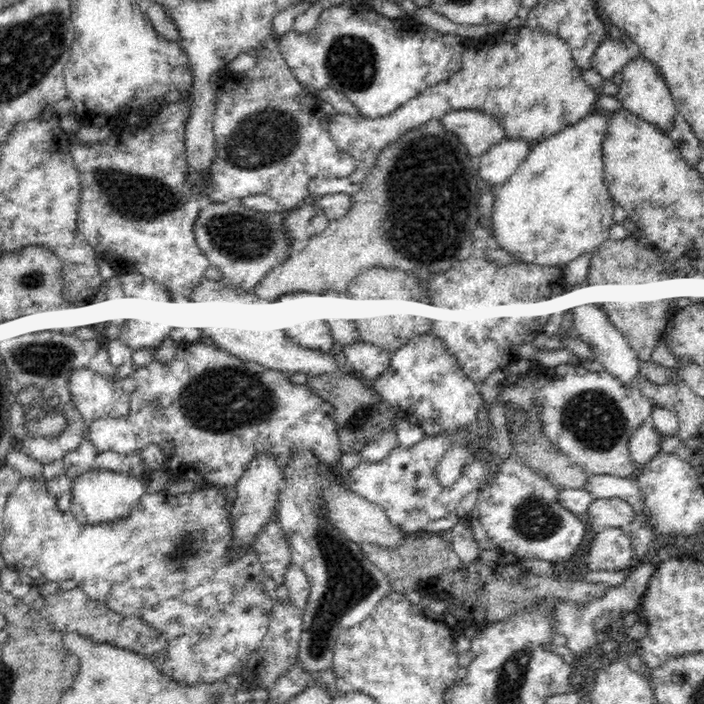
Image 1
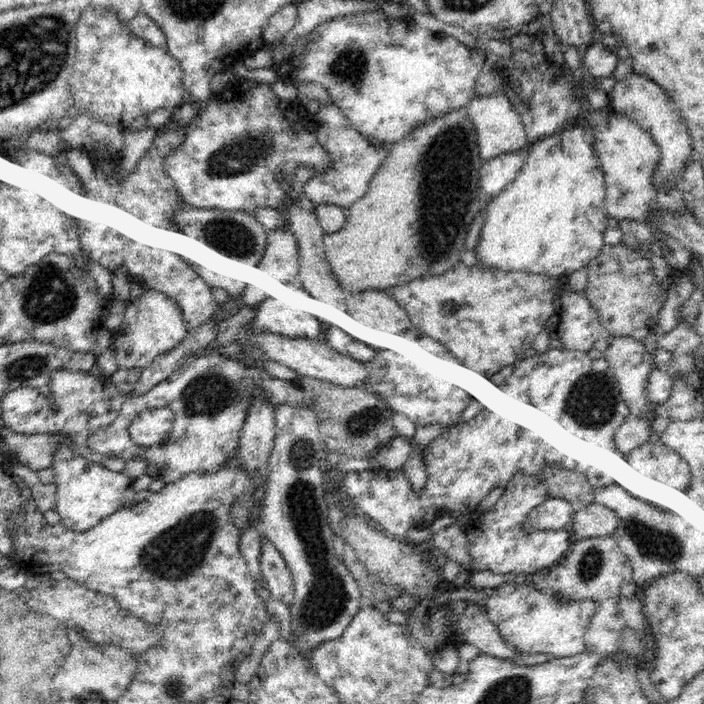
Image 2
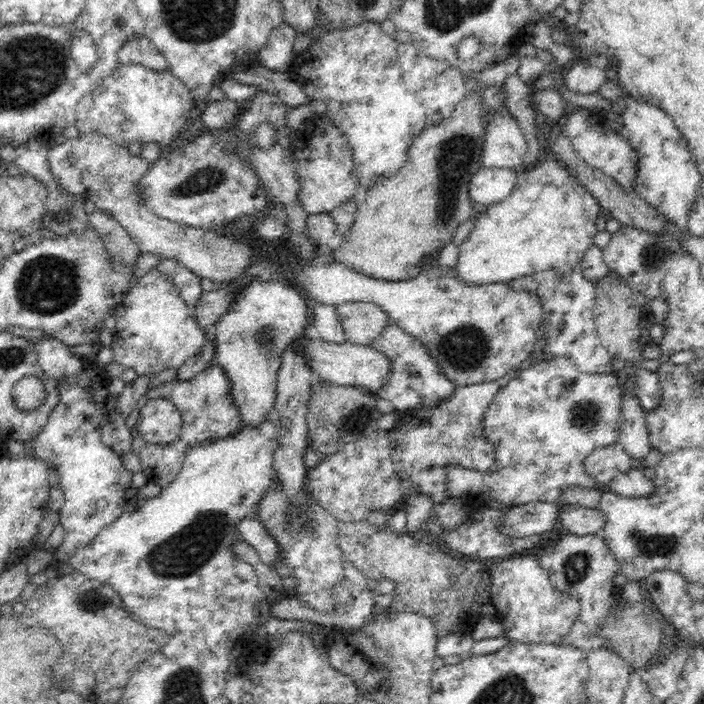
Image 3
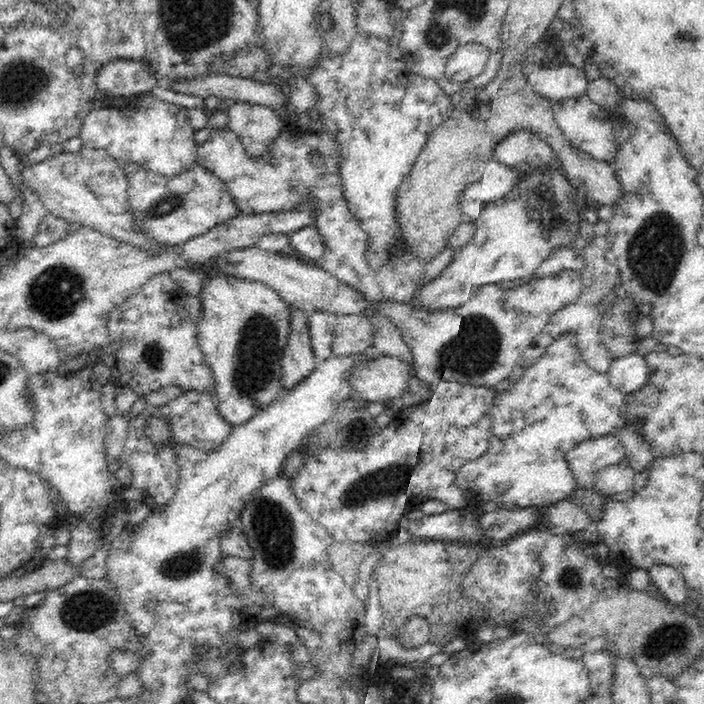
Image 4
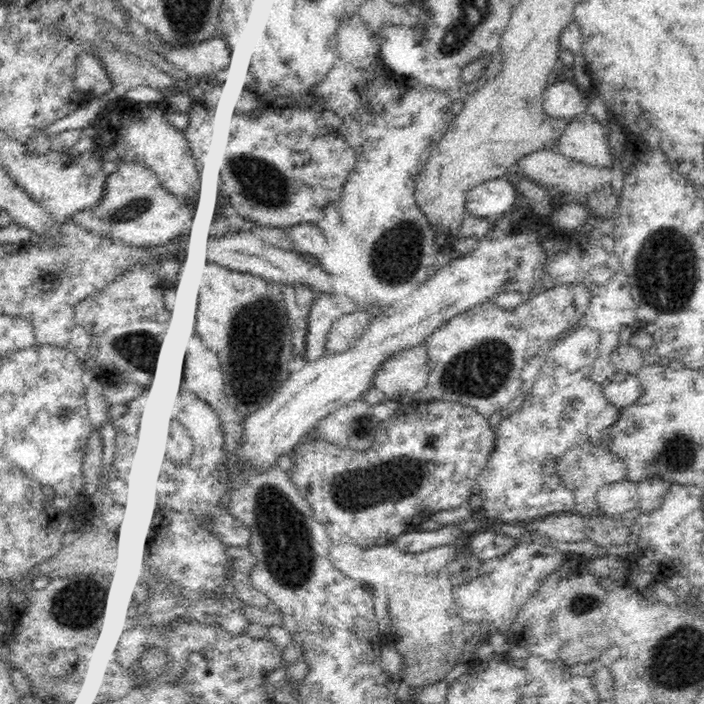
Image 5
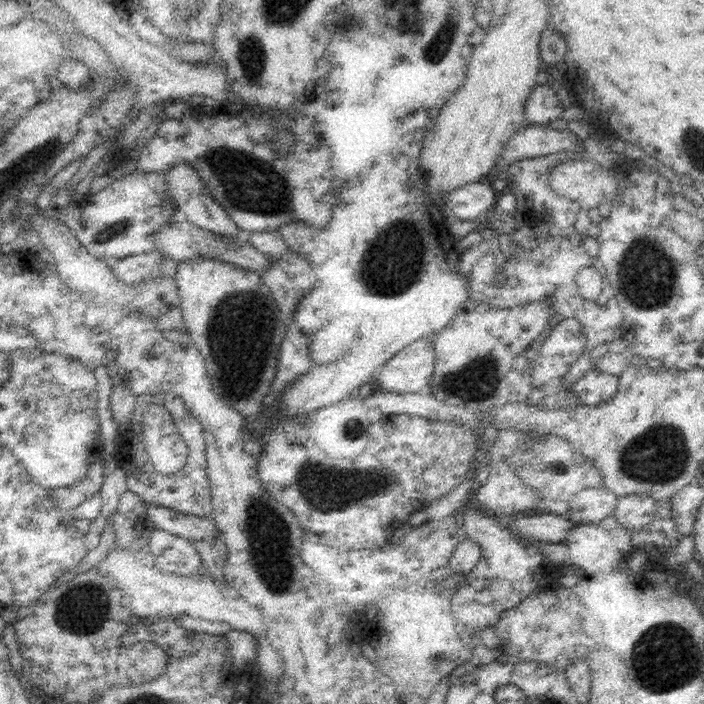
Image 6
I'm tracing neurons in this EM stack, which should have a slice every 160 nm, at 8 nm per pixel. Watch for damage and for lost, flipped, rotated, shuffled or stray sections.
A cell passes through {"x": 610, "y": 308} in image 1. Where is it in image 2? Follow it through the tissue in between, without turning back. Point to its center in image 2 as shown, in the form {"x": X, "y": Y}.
{"x": 620, "y": 283}

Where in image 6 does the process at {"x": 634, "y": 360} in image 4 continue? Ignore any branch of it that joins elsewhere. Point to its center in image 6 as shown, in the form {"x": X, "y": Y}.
{"x": 595, "y": 388}

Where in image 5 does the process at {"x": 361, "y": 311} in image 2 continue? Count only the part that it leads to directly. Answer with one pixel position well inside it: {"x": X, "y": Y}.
{"x": 344, "y": 334}

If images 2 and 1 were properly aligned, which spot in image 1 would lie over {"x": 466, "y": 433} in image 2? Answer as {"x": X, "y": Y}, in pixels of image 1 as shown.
{"x": 461, "y": 430}

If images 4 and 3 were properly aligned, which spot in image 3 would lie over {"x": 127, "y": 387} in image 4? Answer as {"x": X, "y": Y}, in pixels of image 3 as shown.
{"x": 128, "y": 378}

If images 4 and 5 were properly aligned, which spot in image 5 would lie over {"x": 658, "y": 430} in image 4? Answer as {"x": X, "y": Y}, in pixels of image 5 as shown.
{"x": 669, "y": 442}

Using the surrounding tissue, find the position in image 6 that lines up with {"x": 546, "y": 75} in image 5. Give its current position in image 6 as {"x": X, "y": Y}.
{"x": 534, "y": 72}

